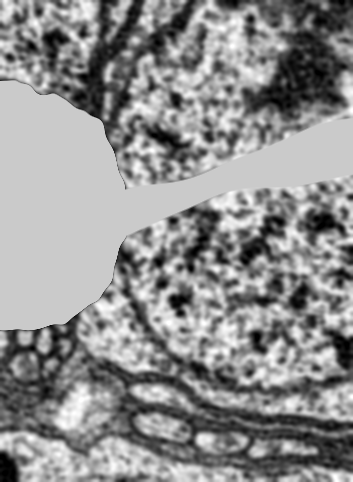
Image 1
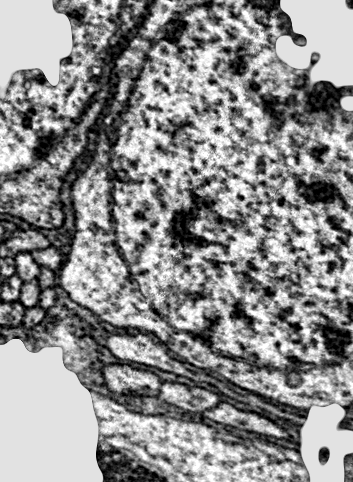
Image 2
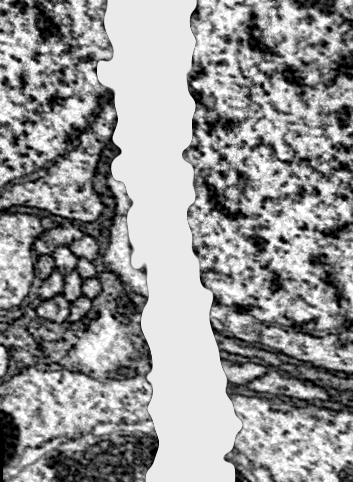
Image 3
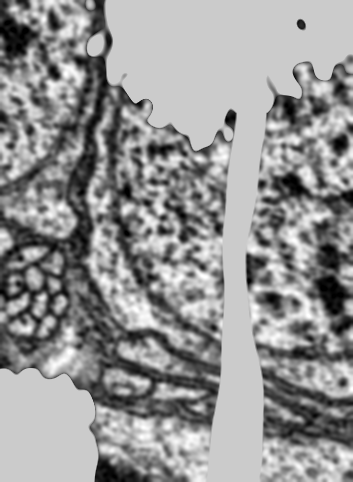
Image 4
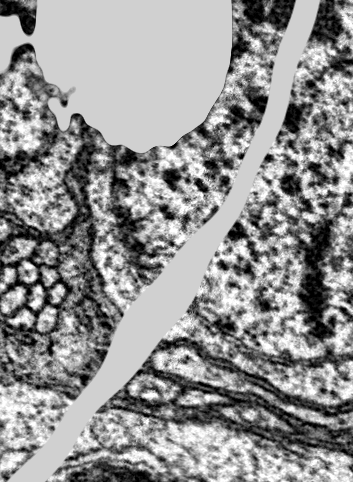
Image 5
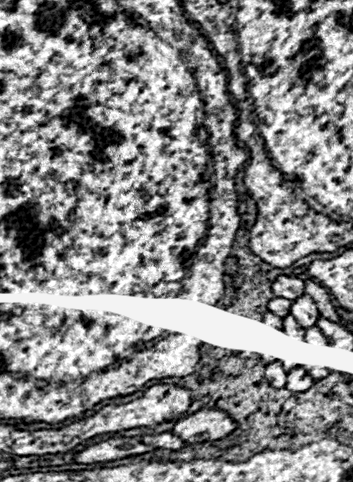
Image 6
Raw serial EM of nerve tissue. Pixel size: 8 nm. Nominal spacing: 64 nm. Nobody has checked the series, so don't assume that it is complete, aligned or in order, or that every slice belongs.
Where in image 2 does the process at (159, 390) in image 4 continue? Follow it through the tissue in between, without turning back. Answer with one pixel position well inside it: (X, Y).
(173, 394)

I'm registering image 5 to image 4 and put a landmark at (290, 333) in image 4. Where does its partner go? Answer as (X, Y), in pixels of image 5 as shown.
(278, 340)

